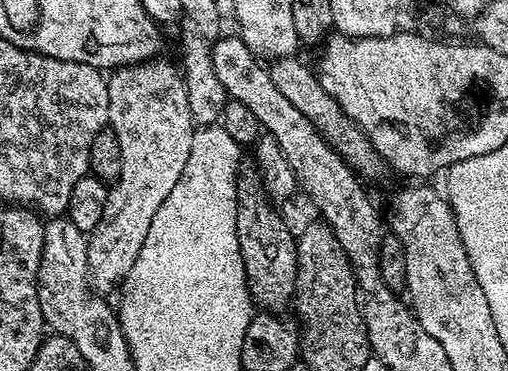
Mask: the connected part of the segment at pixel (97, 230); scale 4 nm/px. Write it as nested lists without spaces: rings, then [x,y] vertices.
[[[162,59],[143,60],[141,64],[126,64],[123,68],[115,68],[106,81],[109,127],[113,128],[116,138],[120,138],[122,169],[118,179],[113,181],[107,191],[104,218],[100,218],[88,236],[90,287],[98,294],[106,294],[109,288],[117,289],[120,282],[125,281],[140,254],[140,246],[144,246],[144,238],[148,238],[148,226],[152,226],[152,218],[156,210],[160,210],[160,202],[164,202],[164,198],[172,194],[172,186],[180,182],[180,174],[184,174],[184,162],[188,162],[188,150],[192,150],[196,121],[190,115],[188,90],[185,89],[179,69]]]

